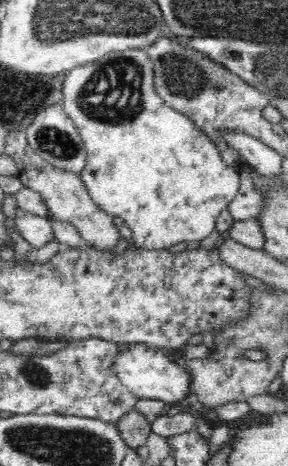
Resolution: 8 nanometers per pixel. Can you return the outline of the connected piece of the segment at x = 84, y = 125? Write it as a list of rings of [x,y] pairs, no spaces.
[[[127,50],[123,53],[112,53],[111,56],[102,57],[100,60],[77,66],[77,69],[70,69],[66,72],[64,79],[64,87],[62,90],[64,113],[74,122],[78,135],[83,140],[83,146],[87,151],[87,162],[83,170],[78,176],[81,183],[85,186],[87,194],[101,211],[107,212],[111,217],[121,217],[124,225],[126,225],[133,234],[131,242],[137,247],[145,249],[163,249],[165,247],[173,247],[181,241],[200,241],[211,236],[216,229],[217,217],[219,213],[228,207],[235,199],[240,188],[240,172],[233,170],[227,166],[223,160],[223,151],[213,141],[209,134],[193,119],[185,116],[181,111],[171,108],[154,93],[153,88],[153,64],[149,60],[149,54],[143,50]]]

